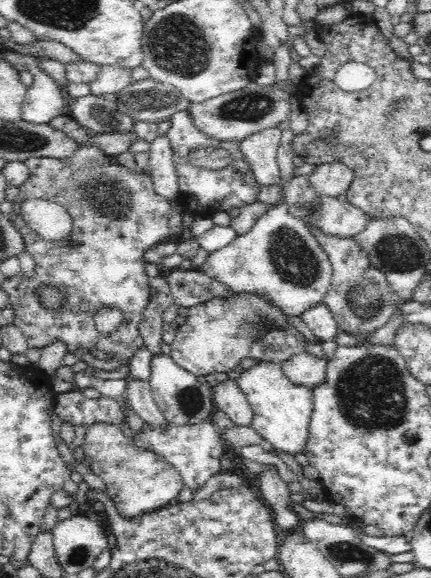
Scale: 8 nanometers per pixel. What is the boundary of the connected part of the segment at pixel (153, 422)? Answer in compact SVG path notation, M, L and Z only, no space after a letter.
M127 376L126 397L131 409L139 416L142 423L153 429L167 429L170 423L166 420L163 412L157 407L148 380L135 380Z

